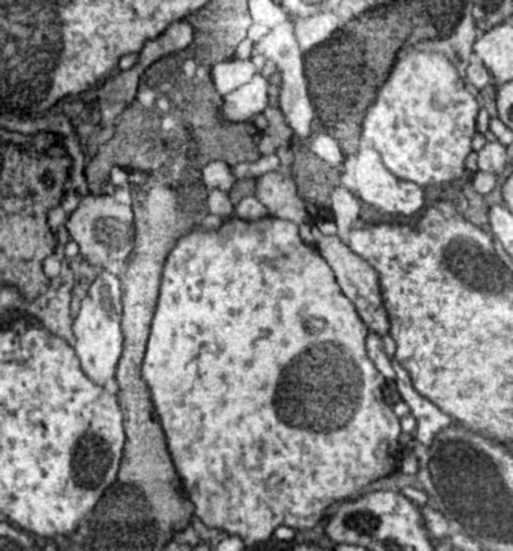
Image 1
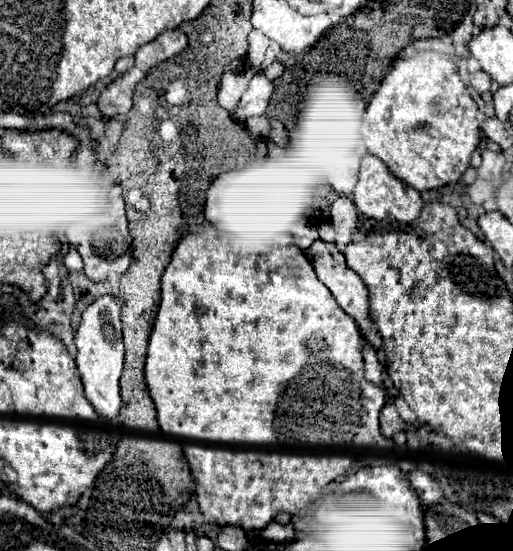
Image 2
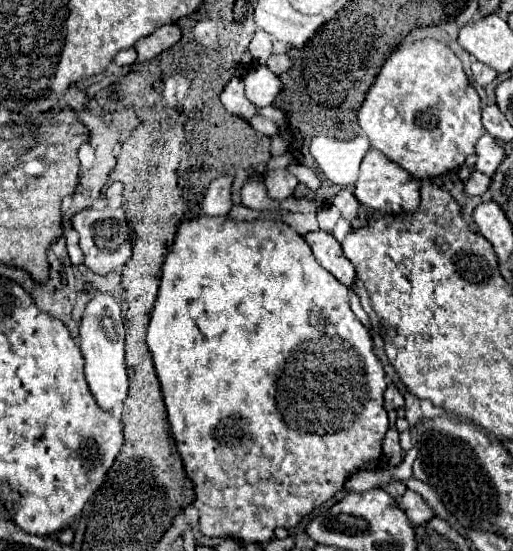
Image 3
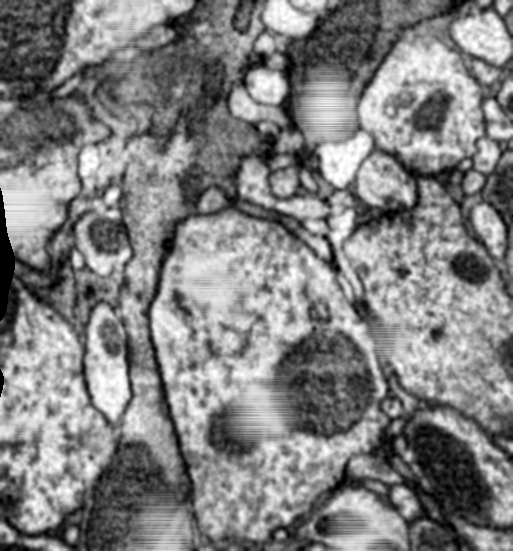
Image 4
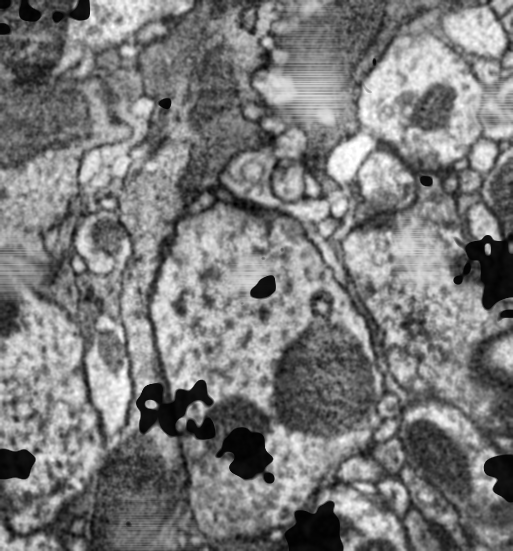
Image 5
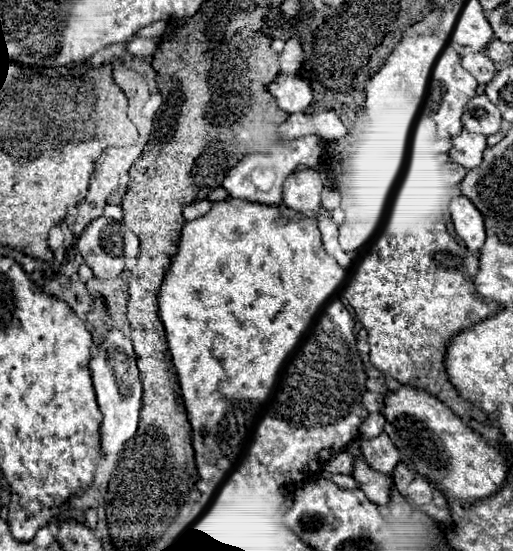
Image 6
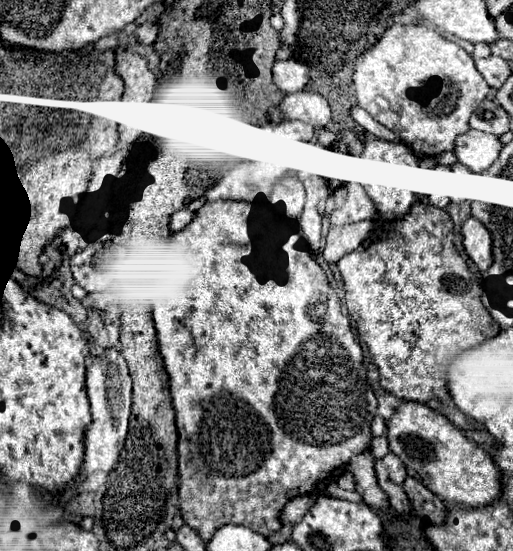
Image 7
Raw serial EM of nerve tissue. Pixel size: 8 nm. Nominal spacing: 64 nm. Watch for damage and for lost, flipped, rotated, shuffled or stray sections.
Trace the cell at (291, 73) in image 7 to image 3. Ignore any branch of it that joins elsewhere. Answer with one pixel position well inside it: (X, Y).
(263, 87)

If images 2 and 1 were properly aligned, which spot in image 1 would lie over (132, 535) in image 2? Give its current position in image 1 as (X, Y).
(131, 550)

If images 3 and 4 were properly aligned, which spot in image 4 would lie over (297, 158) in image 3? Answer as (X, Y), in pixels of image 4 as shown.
(297, 158)

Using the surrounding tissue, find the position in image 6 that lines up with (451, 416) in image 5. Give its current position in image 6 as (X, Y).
(440, 410)

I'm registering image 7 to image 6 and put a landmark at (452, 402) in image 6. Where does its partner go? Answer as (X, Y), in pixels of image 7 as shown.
(461, 420)

